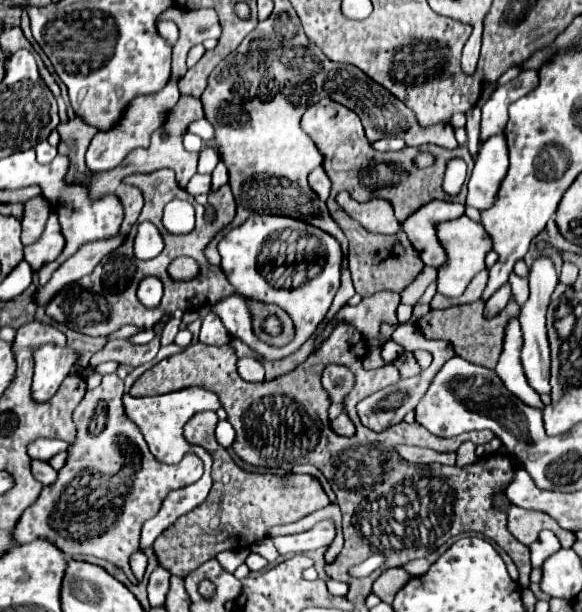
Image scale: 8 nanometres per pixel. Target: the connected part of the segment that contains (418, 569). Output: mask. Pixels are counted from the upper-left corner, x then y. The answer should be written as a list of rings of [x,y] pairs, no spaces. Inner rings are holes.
[[[434,553],[434,555],[430,555],[430,557],[424,557],[424,559],[418,559],[418,561],[412,561],[412,563],[406,563],[404,569],[410,571],[414,577],[416,577],[416,575],[424,575],[424,573],[428,571],[428,567],[438,559],[438,555],[440,555],[440,553]]]

